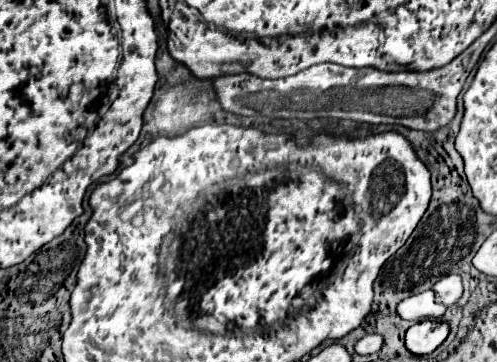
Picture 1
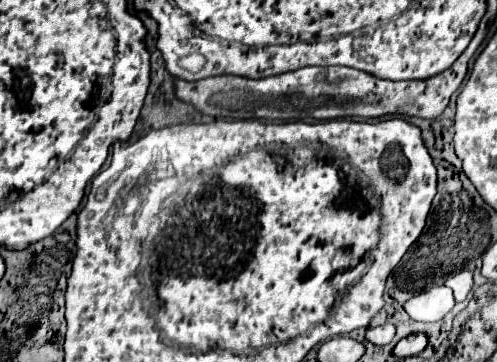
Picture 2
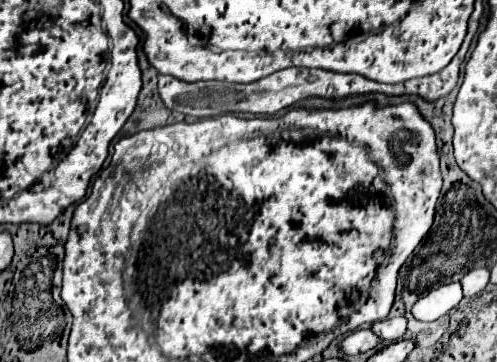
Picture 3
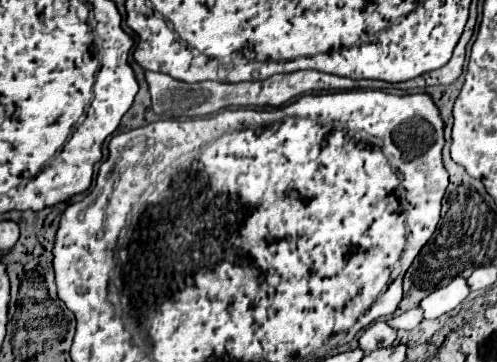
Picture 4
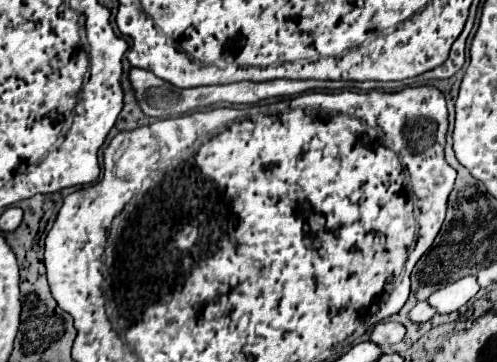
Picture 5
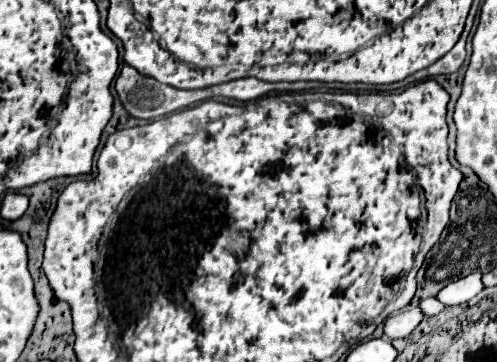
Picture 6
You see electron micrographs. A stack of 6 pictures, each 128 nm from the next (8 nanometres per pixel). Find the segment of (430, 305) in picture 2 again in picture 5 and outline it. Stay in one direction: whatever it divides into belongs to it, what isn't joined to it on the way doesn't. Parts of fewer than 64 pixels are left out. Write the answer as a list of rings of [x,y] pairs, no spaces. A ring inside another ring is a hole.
[[[466,276],[456,282],[446,284],[438,292],[434,292],[426,302],[432,308],[436,308],[438,314],[448,314],[448,312],[454,312],[460,306],[464,306],[468,300],[472,300],[478,290],[480,290],[480,286],[476,282],[476,276]]]

